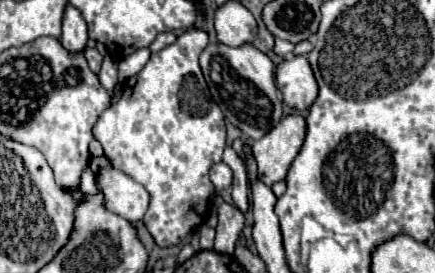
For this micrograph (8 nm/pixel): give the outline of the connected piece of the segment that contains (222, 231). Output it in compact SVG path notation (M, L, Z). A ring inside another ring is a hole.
M222 205L217 211L218 224L215 228L214 250L219 253L232 255L238 240L238 233L244 227L244 215L232 207Z

